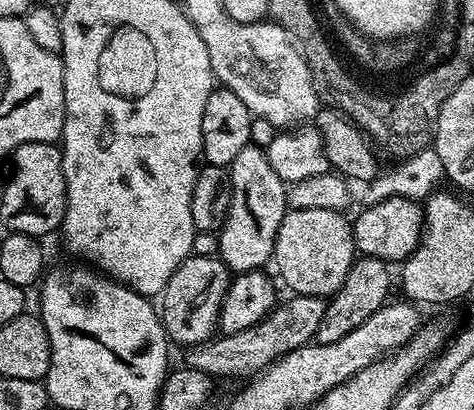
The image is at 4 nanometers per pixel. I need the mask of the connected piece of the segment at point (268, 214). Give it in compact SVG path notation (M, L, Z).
M251 143L242 147L242 151L232 160L228 178L232 184L232 202L218 234L218 256L233 274L255 273L272 261L274 239L289 210L288 190L286 183L278 179L274 167L270 167L267 152Z

